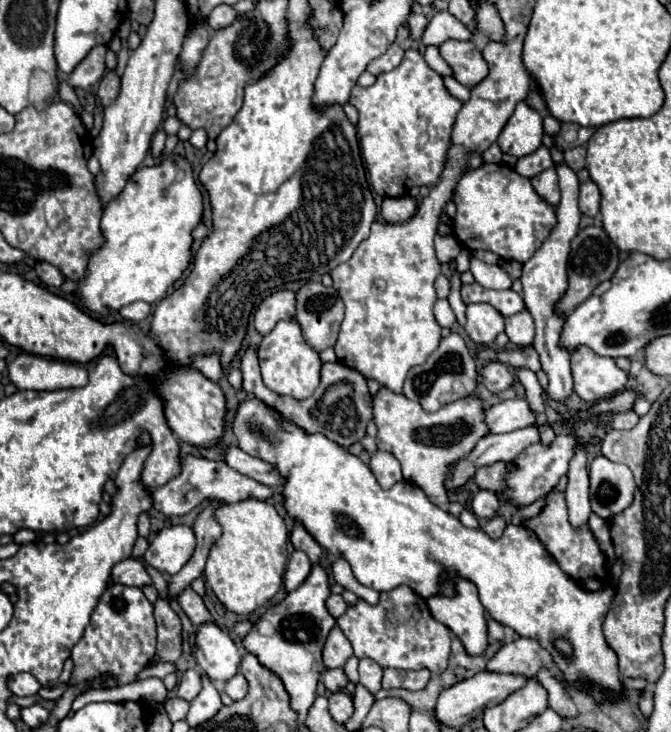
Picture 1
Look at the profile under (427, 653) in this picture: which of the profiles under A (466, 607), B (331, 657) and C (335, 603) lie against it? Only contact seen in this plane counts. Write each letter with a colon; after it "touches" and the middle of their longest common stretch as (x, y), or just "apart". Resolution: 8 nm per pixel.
A: touches (438, 620)
B: touches (346, 638)
C: touches (343, 613)

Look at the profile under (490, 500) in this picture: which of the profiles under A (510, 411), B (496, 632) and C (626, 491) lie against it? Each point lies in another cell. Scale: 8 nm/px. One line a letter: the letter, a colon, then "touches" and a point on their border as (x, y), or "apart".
A: apart
B: apart
C: apart

